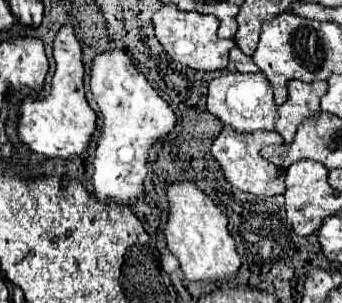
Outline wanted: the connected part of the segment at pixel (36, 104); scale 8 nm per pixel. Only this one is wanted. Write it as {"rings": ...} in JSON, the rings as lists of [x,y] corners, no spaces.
{"rings":[[[72,25],[60,27],[52,43],[56,71],[52,79],[52,91],[44,99],[24,99],[20,105],[16,131],[18,139],[34,153],[42,153],[46,157],[68,159],[70,155],[80,155],[94,131],[96,131],[96,113],[90,109],[84,97],[84,63],[82,63],[82,47],[74,35]]]}

